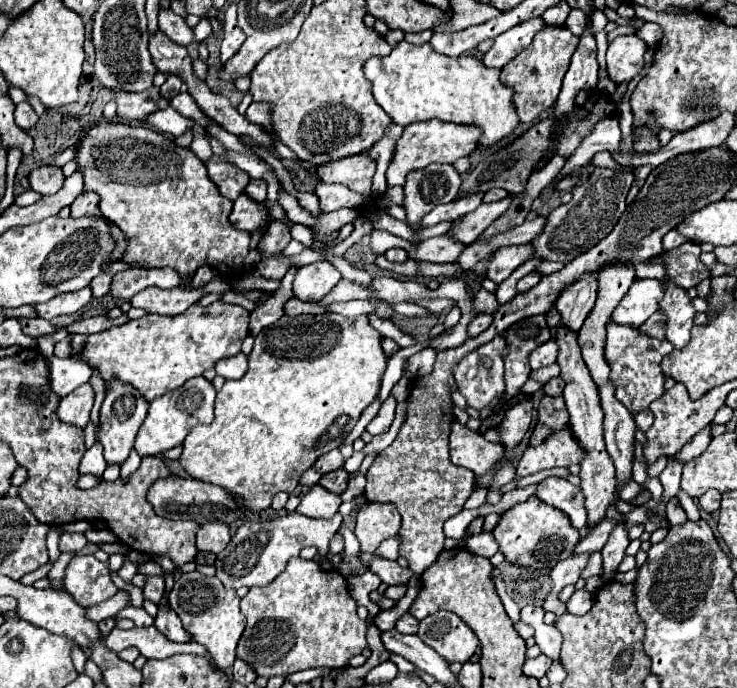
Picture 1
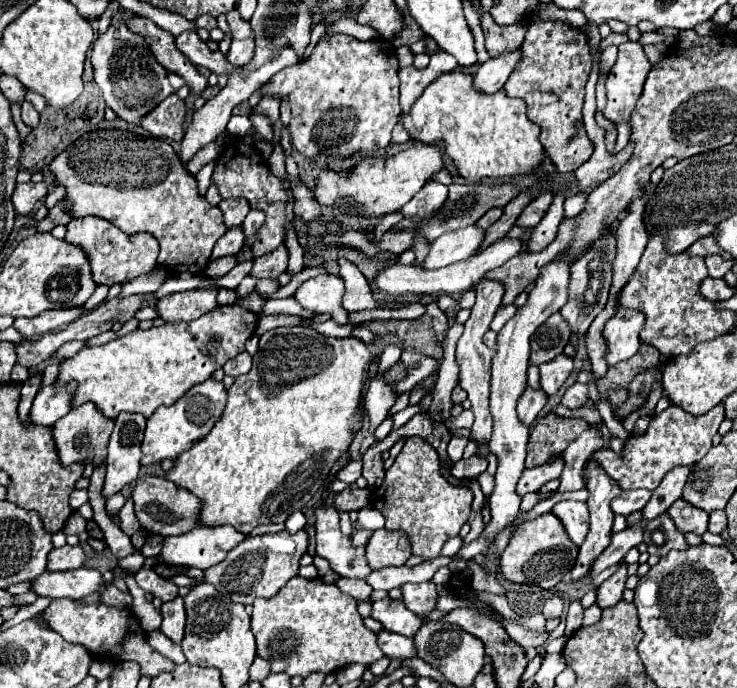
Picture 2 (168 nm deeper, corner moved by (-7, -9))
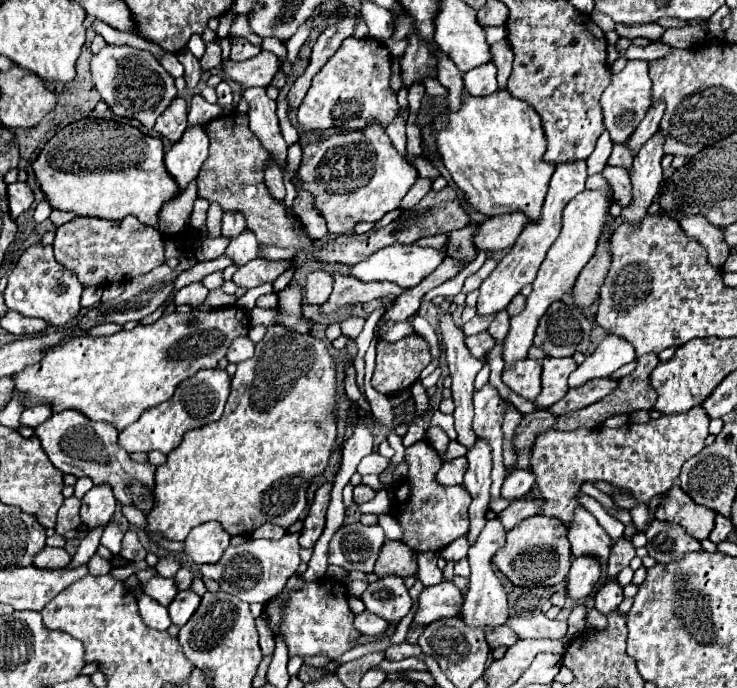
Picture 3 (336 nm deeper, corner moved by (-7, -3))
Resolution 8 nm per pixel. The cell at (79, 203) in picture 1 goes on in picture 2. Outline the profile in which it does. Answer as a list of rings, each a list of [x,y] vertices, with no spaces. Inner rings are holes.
[[[96,216],[74,218],[74,220],[70,220],[70,224],[66,228],[68,228],[66,240],[70,244],[84,248],[84,252],[88,254],[90,266],[92,266],[92,276],[94,276],[96,284],[106,284],[106,286],[112,286],[118,282],[122,284],[122,282],[142,276],[142,274],[148,274],[156,266],[158,242],[156,242],[156,238],[152,238],[146,232],[128,236],[128,234],[120,232],[116,226],[112,226],[108,220],[96,218]]]

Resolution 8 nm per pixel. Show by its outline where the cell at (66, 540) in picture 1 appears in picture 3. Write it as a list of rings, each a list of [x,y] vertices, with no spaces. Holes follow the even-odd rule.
[[[44,548],[42,552],[38,552],[38,556],[34,558],[34,566],[40,570],[60,570],[66,568],[70,564],[72,556],[64,550],[64,548]]]

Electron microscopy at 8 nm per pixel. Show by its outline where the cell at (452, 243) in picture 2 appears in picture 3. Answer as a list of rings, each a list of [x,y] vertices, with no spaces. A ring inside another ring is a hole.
[[[392,244],[388,248],[382,248],[380,252],[368,256],[366,260],[350,266],[348,274],[362,282],[394,282],[400,288],[412,288],[420,284],[430,272],[434,272],[440,266],[440,260],[444,260],[442,252],[434,248],[422,248],[418,244]]]

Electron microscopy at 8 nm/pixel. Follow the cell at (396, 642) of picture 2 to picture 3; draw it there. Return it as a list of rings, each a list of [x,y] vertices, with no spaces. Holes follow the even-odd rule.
[[[364,610],[362,614],[354,616],[354,626],[360,634],[376,636],[376,634],[382,634],[386,630],[386,620],[380,620],[380,616]]]

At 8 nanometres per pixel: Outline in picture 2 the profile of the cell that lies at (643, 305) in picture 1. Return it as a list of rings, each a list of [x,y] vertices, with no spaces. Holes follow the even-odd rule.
[[[620,310],[604,326],[604,338],[608,340],[608,366],[614,366],[626,358],[632,358],[640,348],[640,330],[644,330],[644,314],[640,310]]]

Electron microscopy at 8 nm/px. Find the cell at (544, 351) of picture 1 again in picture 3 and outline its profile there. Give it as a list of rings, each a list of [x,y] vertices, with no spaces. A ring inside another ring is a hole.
[[[544,358],[542,368],[542,392],[534,400],[538,408],[548,408],[556,400],[560,400],[568,392],[568,376],[576,370],[576,362],[572,358]]]

